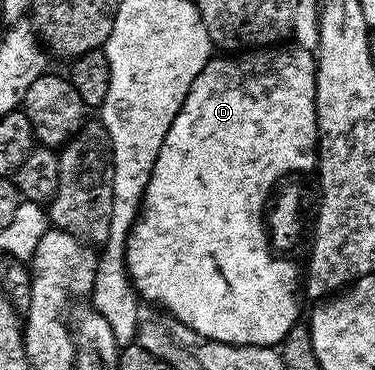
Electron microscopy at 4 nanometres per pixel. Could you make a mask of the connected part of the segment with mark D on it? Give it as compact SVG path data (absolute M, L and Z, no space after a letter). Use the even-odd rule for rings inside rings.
M279 43L265 49L238 51L233 55L211 56L209 63L196 75L190 84L188 95L168 127L168 135L160 147L160 155L150 172L146 194L142 196L140 216L130 228L126 240L126 266L134 284L134 290L143 302L151 301L162 309L167 309L173 320L192 327L210 341L219 341L229 345L269 345L277 346L288 335L288 331L299 320L298 293L300 297L300 269L297 269L286 257L266 254L266 241L262 241L262 225L258 225L258 209L270 181L286 169L302 169L306 174L318 163L318 116L314 110L314 70L316 57L311 50L302 49L295 43Z

